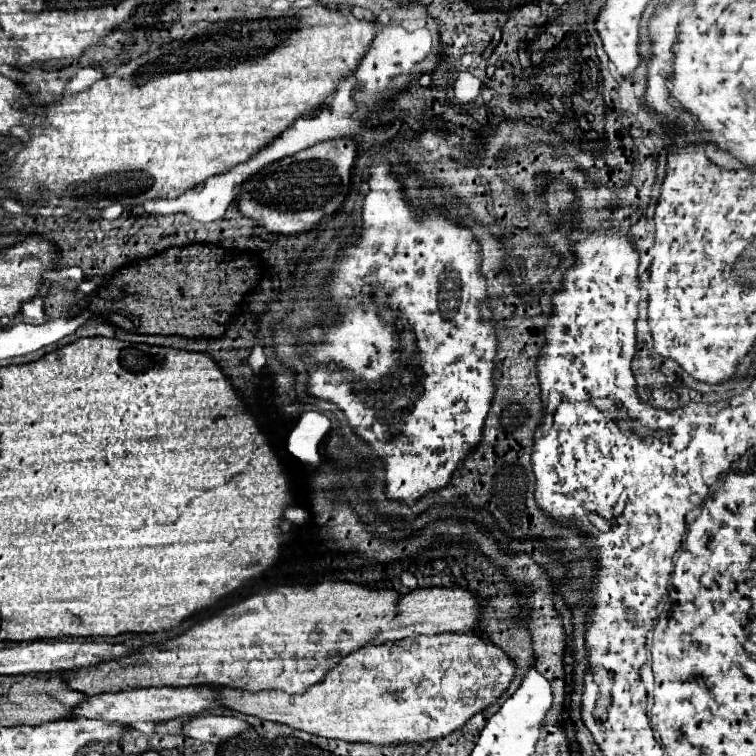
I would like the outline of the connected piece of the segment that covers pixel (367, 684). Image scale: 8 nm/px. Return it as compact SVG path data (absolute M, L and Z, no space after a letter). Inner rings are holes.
M438 633L438 635L414 635L414 637L406 637L400 643L386 643L386 645L366 645L362 649L356 649L354 653L350 653L348 657L344 657L330 673L328 677L324 677L324 681L320 681L320 685L314 685L312 689L308 689L308 693L300 695L300 697L288 697L284 693L282 699L276 697L274 701L274 691L272 693L248 693L248 691L240 691L240 689L224 689L222 691L222 705L230 707L234 711L246 713L246 715L254 715L260 719L268 719L268 721L276 721L276 723L286 723L292 729L302 729L306 733L312 735L320 735L320 737L328 737L328 739L342 739L342 741L350 741L350 743L370 743L370 745L404 745L404 743L424 743L424 741L436 741L440 737L450 735L452 731L464 727L476 713L484 711L486 707L490 707L510 685L510 681L514 679L516 673L516 661L504 653L504 649L500 649L498 645L494 645L492 641L476 635L476 633Z

